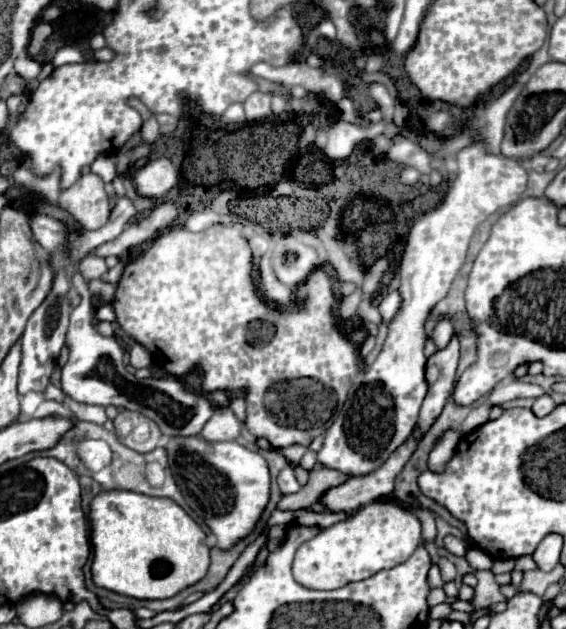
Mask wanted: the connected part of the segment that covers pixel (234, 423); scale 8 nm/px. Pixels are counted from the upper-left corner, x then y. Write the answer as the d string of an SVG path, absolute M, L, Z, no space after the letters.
M216 408L214 416L206 422L198 436L202 436L206 442L226 442L236 440L240 436L240 428L242 424L236 420L230 408Z

